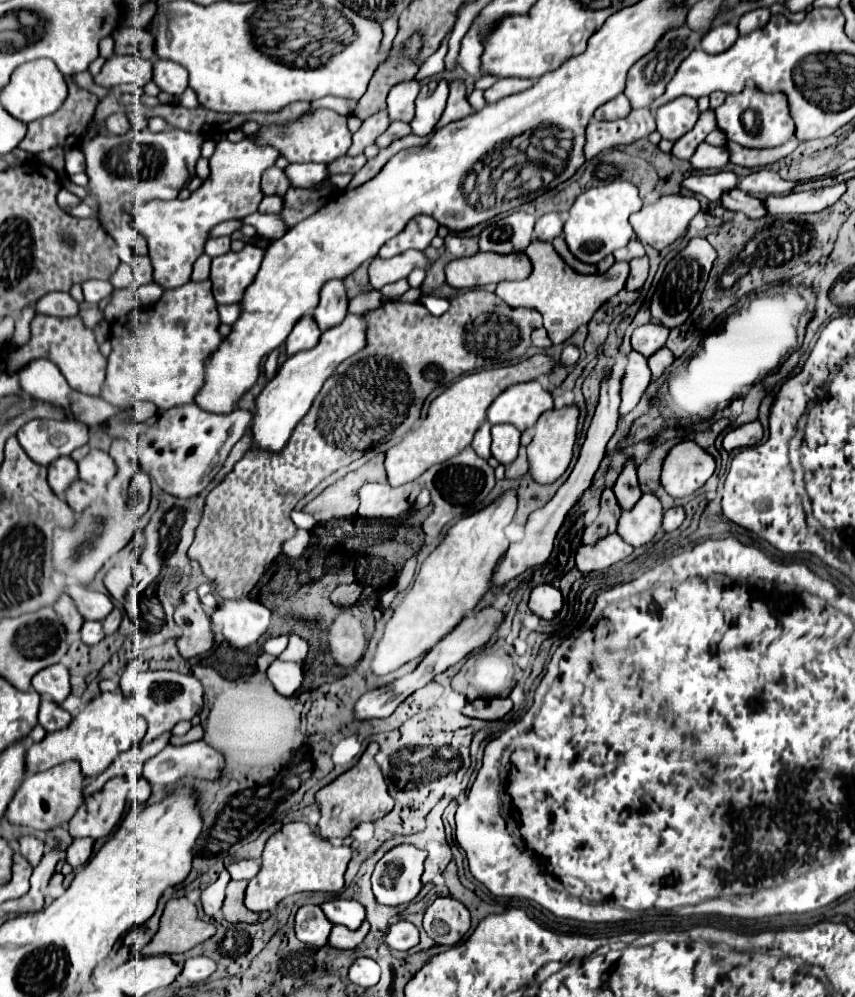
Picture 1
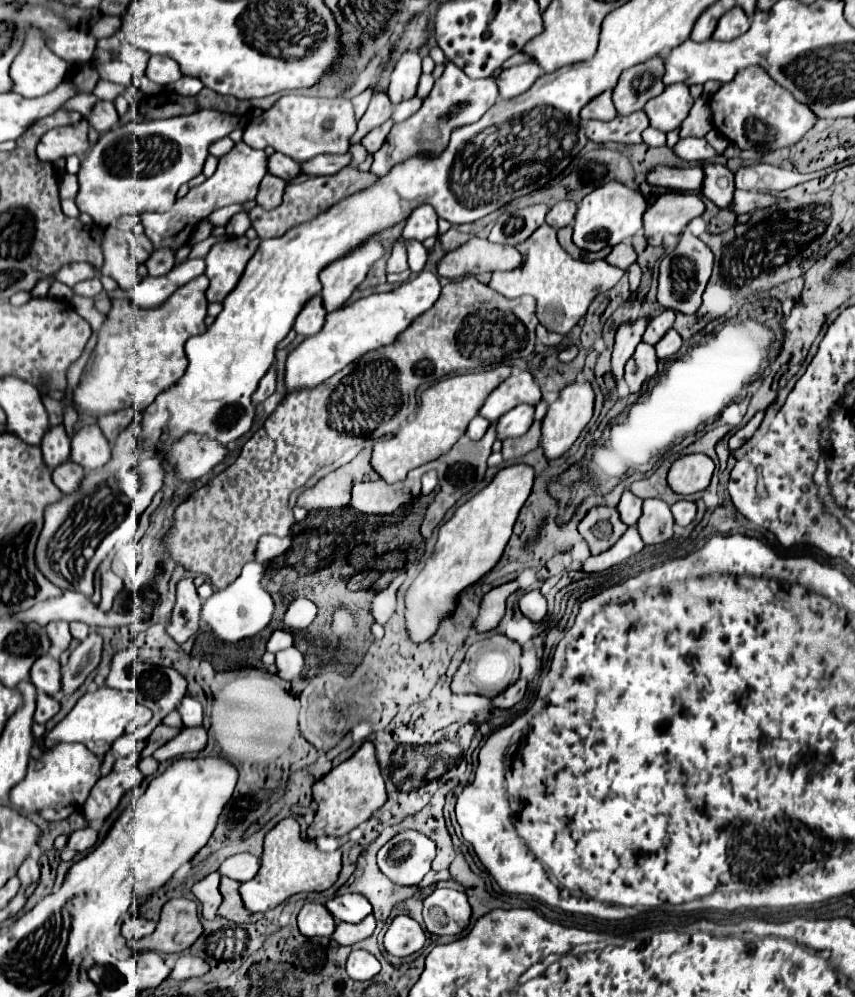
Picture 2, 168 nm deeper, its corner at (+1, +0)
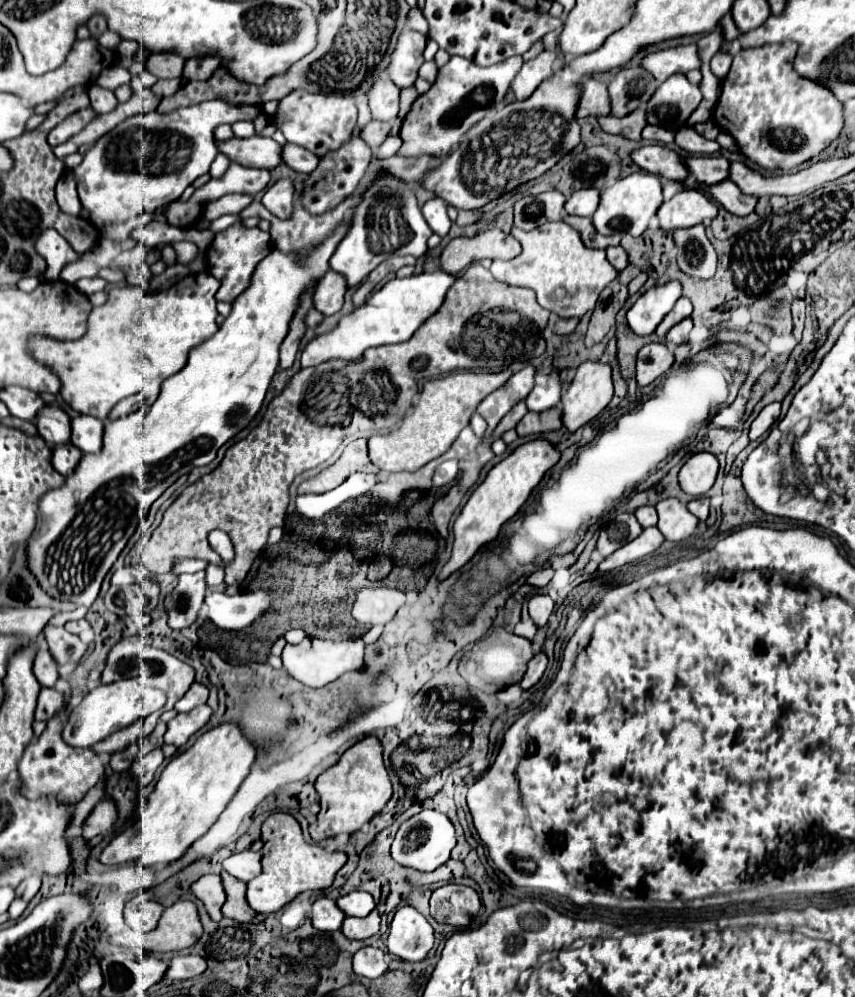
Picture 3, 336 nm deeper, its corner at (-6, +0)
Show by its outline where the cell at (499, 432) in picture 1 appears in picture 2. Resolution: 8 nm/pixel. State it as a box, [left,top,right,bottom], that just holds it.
[497,404,535,440]

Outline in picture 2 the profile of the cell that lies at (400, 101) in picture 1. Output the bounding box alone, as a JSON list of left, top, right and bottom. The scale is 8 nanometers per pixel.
[387,50,421,104]

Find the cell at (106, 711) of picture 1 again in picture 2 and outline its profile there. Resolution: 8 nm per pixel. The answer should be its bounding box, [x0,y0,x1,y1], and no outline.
[45,688,151,756]

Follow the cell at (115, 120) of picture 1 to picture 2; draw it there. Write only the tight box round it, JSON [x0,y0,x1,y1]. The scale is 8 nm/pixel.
[89,100,119,132]

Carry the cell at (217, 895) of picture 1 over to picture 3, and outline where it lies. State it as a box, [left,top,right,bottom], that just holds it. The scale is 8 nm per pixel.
[192,874,226,922]

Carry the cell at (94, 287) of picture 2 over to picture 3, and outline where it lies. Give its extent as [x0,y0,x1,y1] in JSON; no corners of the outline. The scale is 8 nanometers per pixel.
[74,278,106,296]

